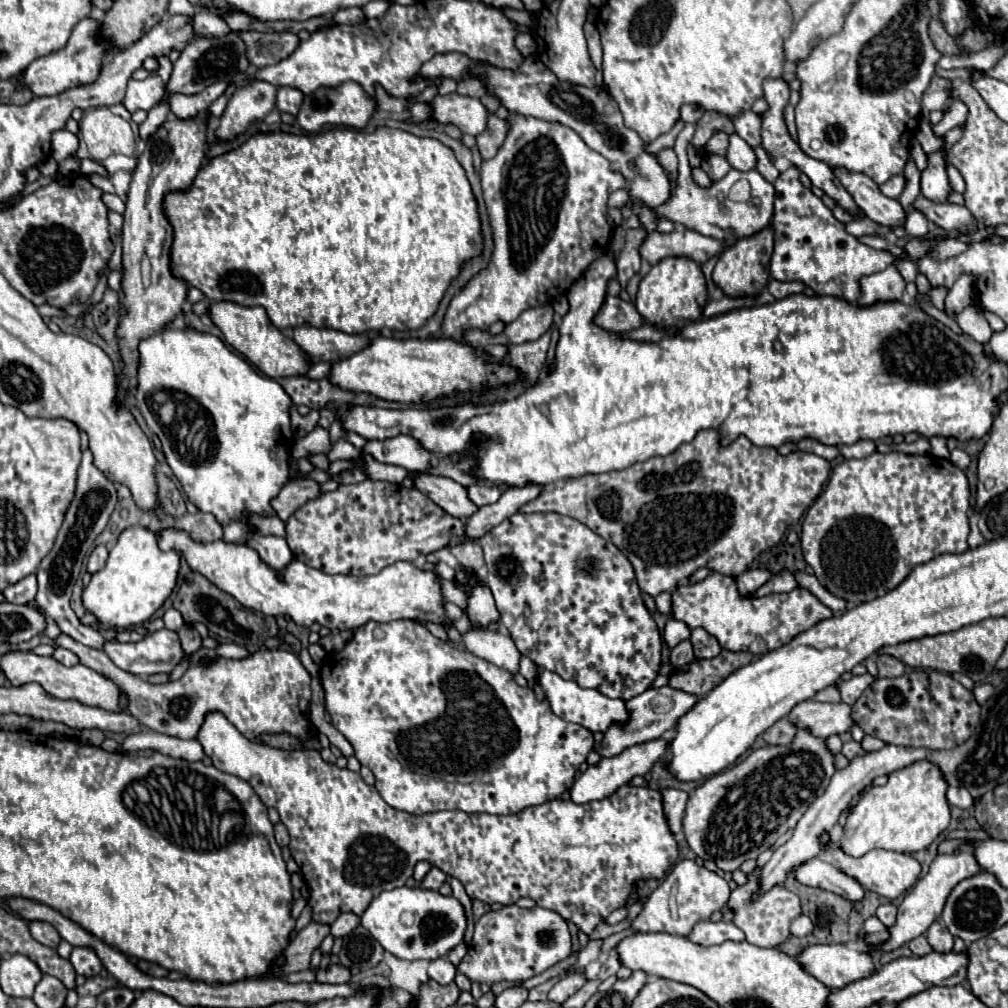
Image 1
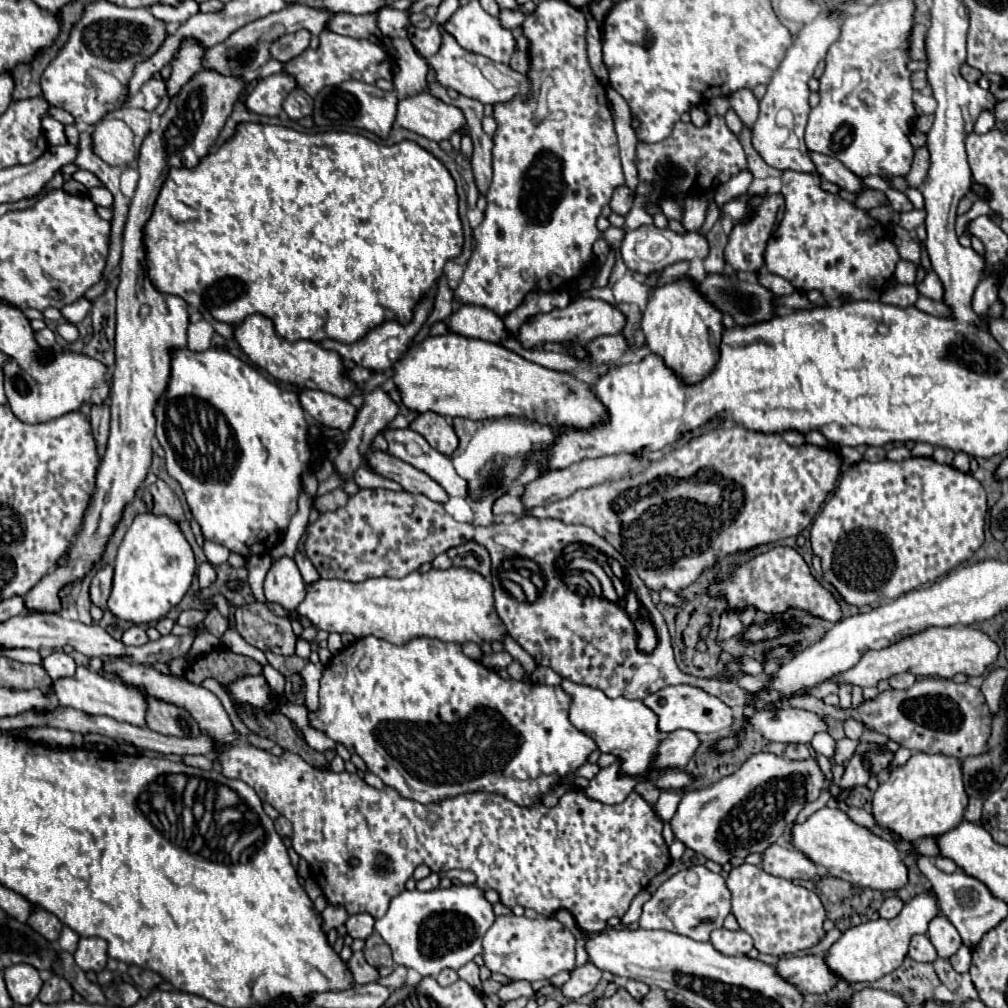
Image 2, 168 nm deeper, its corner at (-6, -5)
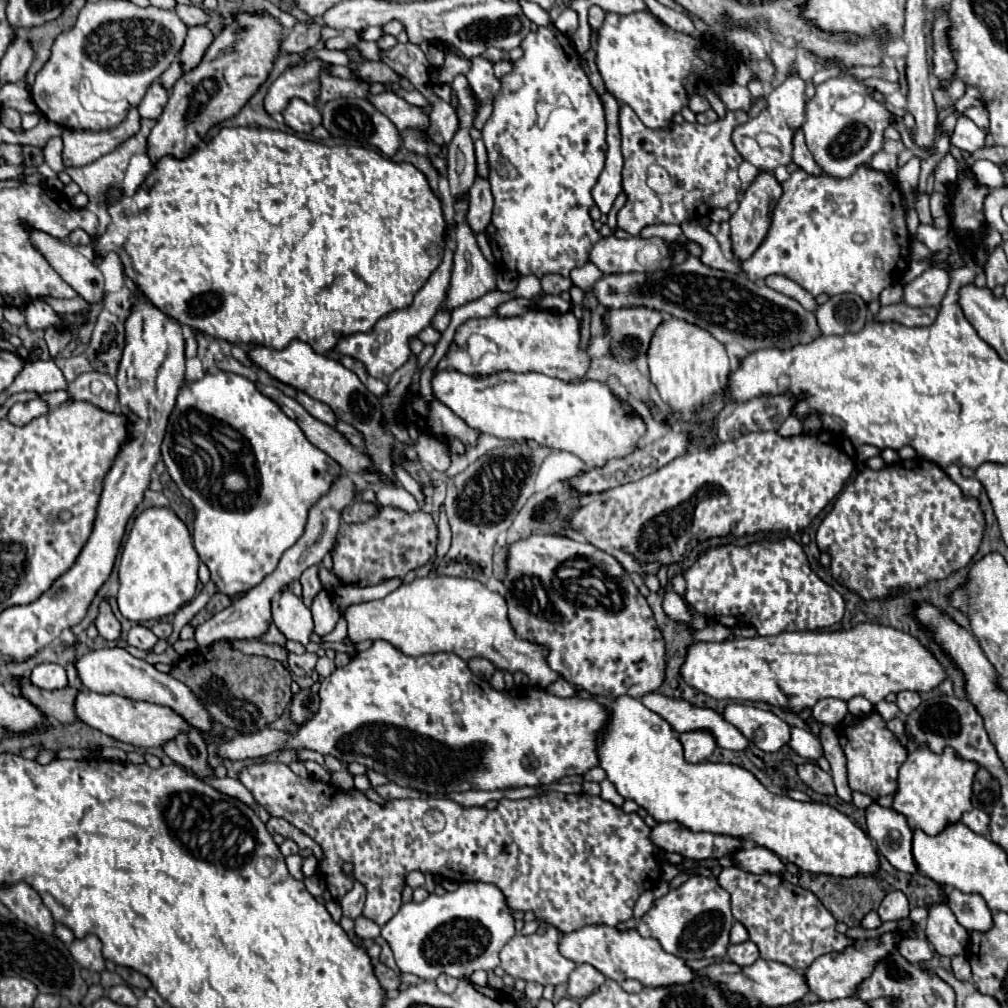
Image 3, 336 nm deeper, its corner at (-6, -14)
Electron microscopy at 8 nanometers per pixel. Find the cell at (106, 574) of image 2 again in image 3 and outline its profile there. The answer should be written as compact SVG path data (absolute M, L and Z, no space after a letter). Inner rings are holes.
M103 598L103 602L99 604L99 616L95 620L95 626L99 630L99 636L103 636L105 640L117 640L119 632L121 632L121 624L119 620L113 616L109 600Z

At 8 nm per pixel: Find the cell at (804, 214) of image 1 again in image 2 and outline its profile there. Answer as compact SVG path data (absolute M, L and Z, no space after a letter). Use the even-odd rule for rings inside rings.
M783 171L781 179L785 213L763 253L767 271L787 279L801 293L817 289L827 301L835 301L841 295L849 295L855 301L879 299L899 261L889 229L875 221L869 211L823 191L815 173Z

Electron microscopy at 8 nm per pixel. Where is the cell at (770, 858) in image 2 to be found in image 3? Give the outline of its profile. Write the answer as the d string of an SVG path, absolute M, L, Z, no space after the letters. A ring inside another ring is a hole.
M747 846L739 852L735 852L735 862L739 868L751 872L751 874L785 874L785 864L783 860L767 850L765 846Z

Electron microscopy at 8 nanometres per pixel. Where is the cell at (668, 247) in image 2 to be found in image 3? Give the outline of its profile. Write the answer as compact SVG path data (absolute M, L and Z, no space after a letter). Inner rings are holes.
M601 238L589 260L603 274L625 274L625 272L655 272L661 262L669 256L669 244L663 238Z

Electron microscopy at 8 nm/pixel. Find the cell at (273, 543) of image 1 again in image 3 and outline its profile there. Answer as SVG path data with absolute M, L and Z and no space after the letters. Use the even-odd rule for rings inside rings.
M283 588L277 598L271 602L271 614L277 628L289 640L297 640L301 644L309 642L309 634L313 632L311 610L305 606L303 598L295 596L291 588Z

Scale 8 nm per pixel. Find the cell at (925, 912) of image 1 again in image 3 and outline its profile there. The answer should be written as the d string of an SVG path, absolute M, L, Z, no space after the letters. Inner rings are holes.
M911 928L911 930L893 930L893 932L885 932L877 938L871 940L855 940L855 944L847 946L841 952L835 954L823 954L819 956L805 972L805 980L811 988L811 992L815 992L821 1000L835 1000L835 998L847 998L853 996L857 992L857 986L869 978L875 970L875 966L879 964L879 960L887 958L887 954L897 950L897 944L901 942L901 938L917 938L919 936L919 928Z

